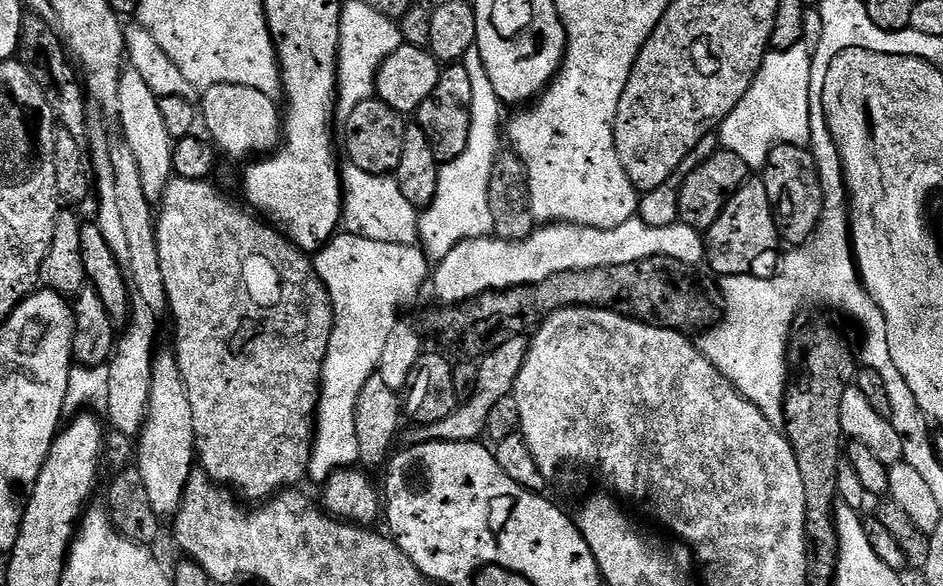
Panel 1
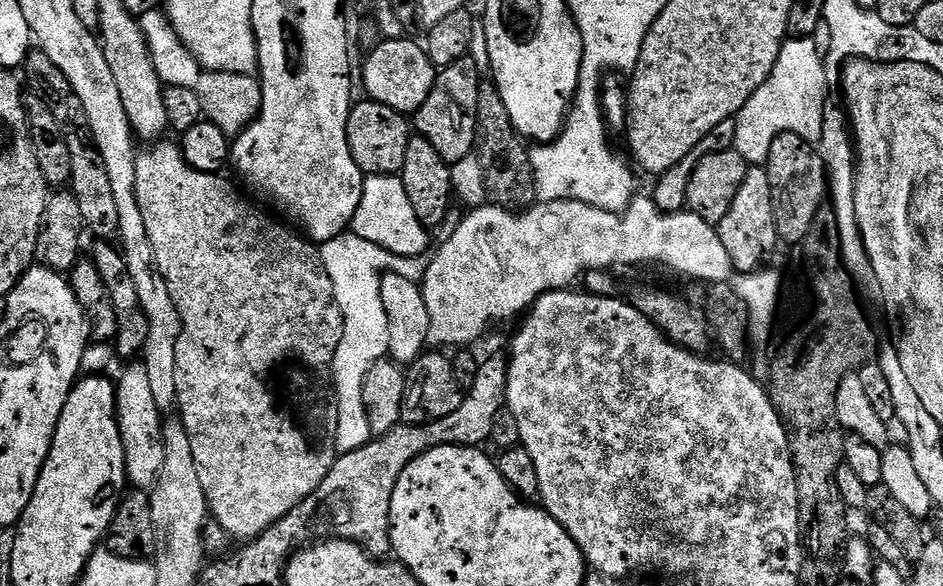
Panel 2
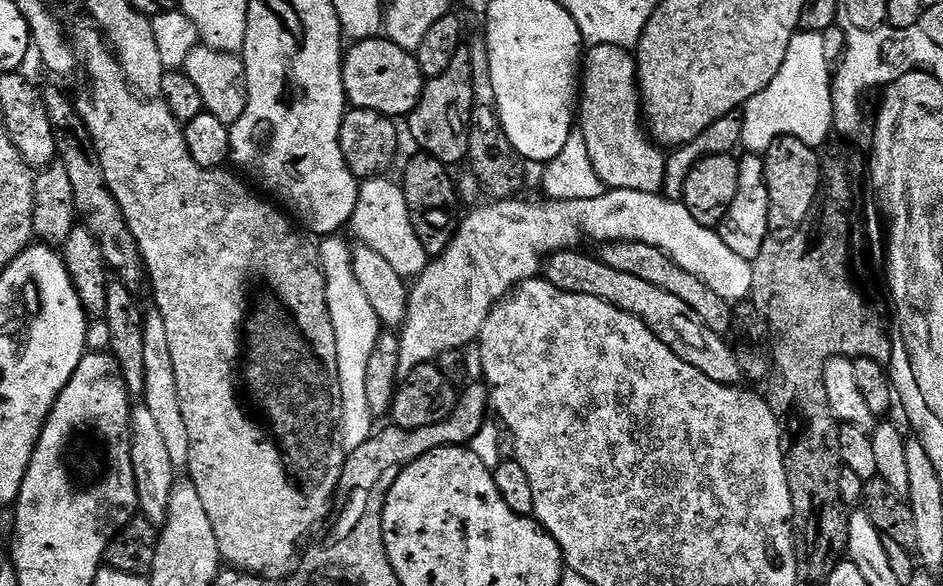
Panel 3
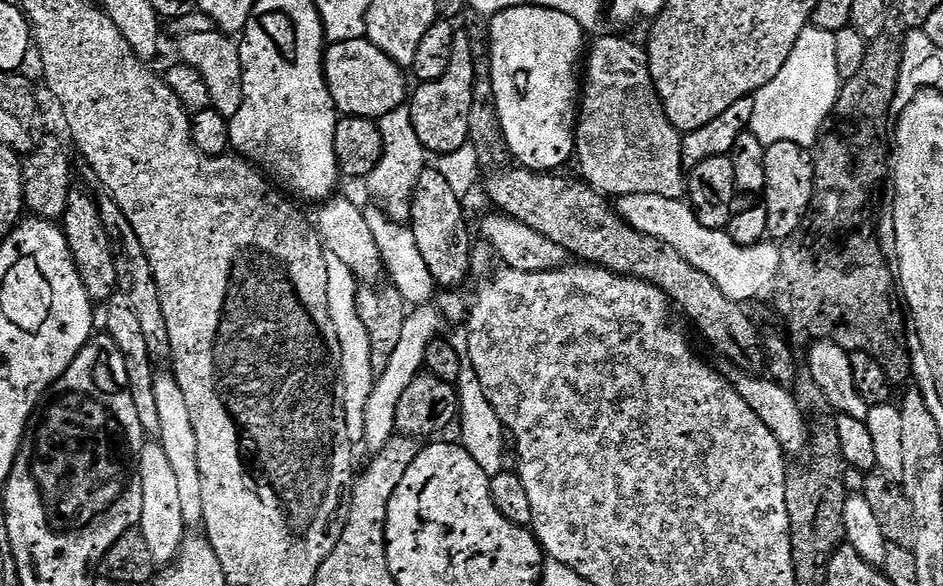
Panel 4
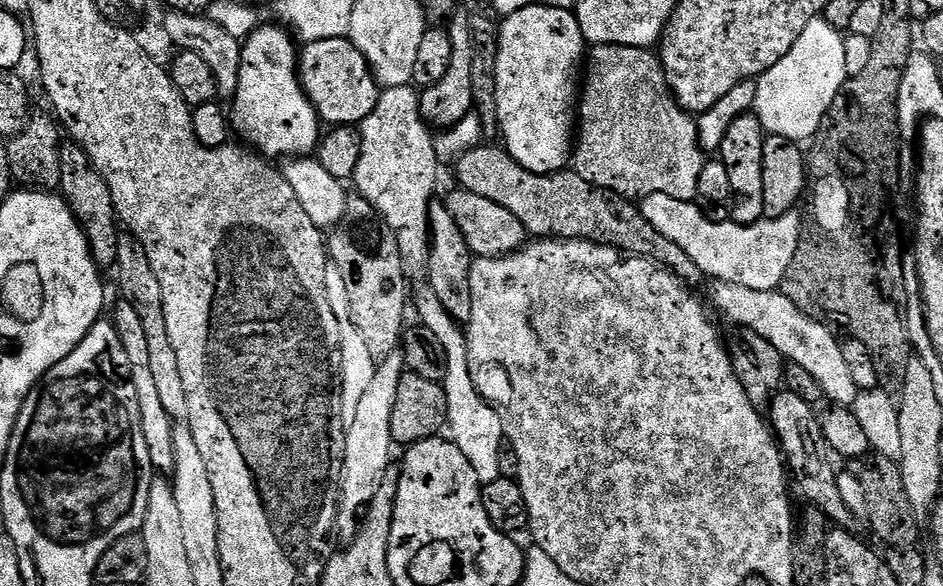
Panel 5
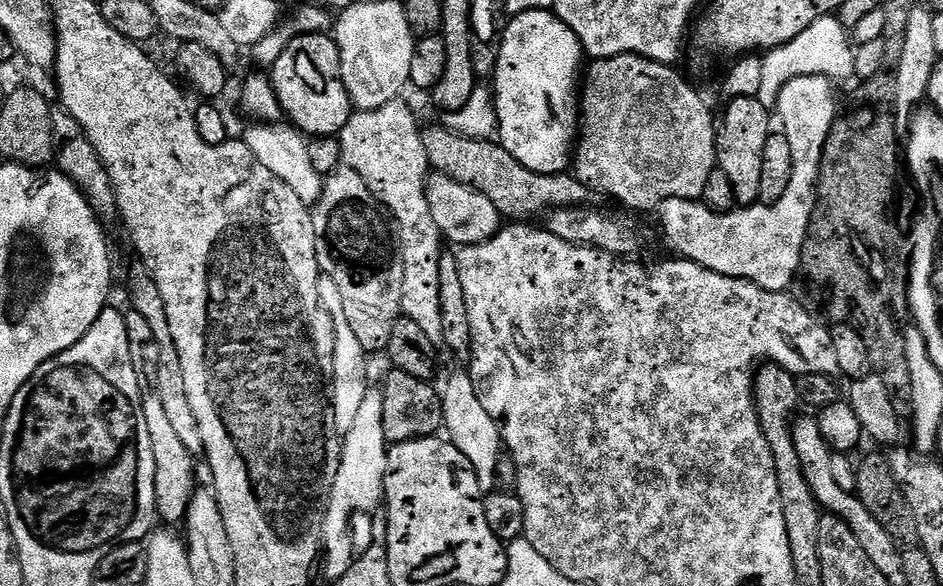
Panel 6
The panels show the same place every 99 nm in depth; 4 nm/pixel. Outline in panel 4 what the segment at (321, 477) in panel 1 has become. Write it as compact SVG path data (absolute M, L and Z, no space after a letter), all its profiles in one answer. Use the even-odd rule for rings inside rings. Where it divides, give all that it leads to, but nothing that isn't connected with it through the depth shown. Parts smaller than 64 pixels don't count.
M325 251L326 266L328 267L328 305L330 318L334 318L334 330L338 330L338 346L342 346L342 370L340 381L344 383L344 409L346 410L346 430L348 437L356 442L364 434L364 415L366 402L372 393L374 377L370 366L370 334L366 334L366 326L362 326L362 318L358 314L356 293L358 281L356 276L336 257L333 252Z

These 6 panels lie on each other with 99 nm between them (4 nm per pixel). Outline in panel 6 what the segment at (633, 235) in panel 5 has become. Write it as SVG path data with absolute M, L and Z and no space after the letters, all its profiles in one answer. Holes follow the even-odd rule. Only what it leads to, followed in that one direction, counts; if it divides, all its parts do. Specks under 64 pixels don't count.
M437 126L437 128L423 129L422 143L426 148L426 158L429 160L429 166L433 173L449 176L454 178L454 182L462 182L462 186L470 186L474 190L478 190L482 194L486 194L486 198L490 198L490 202L494 202L494 206L498 206L501 217L511 218L516 222L528 222L533 218L531 216L543 217L549 210L557 208L579 208L589 203L589 188L576 179L572 174L538 174L534 170L530 170L526 166L522 166L522 162L518 162L505 150L504 145L492 140L465 140L456 132L451 132L446 127Z

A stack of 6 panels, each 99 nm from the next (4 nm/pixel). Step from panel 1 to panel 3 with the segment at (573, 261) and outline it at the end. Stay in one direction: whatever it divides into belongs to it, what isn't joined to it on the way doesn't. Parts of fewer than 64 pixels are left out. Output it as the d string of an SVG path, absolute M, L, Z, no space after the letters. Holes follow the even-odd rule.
M638 190L604 191L598 198L585 200L549 200L541 199L541 204L531 204L525 198L484 202L473 207L468 217L459 221L456 237L448 244L448 249L435 257L418 279L411 285L408 303L408 319L399 333L400 353L398 354L398 374L401 378L409 376L412 371L423 364L430 364L446 350L467 349L468 343L479 337L486 318L492 309L517 288L524 280L539 277L545 259L553 252L563 248L577 247L581 242L580 232L585 232L592 240L611 242L613 240L637 240L650 246L660 248L682 270L700 276L712 287L714 294L729 302L744 302L752 292L752 268L749 261L738 258L726 242L722 242L719 231L704 228L690 214L682 202L669 200L663 194L639 192Z

